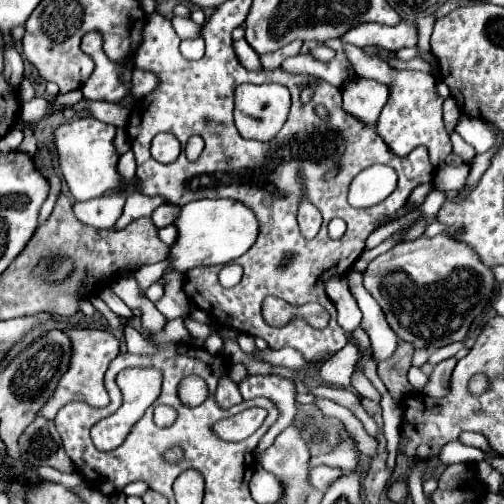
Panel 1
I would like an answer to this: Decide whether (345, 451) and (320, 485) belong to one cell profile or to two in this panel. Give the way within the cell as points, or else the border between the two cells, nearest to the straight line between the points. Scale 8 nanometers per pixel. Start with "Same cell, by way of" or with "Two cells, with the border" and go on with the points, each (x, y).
Two cells, with the border (310, 468), (319, 465), (328, 465), (329, 467), (344, 469), (346, 472)

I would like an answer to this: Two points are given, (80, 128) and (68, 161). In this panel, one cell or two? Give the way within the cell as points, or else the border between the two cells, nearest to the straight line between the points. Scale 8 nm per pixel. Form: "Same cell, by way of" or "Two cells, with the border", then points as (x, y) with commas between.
Same cell, by way of (75, 144)

